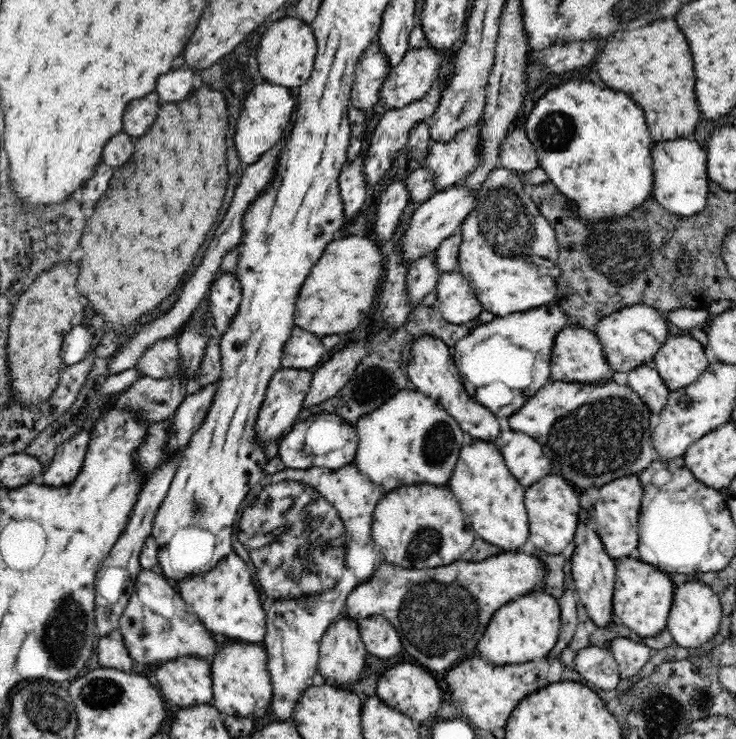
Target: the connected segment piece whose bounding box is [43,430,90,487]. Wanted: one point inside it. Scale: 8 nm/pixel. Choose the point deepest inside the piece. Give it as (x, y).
(67, 462)

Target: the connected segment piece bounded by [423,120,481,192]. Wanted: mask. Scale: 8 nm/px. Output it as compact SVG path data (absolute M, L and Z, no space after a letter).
M481 120L456 133L447 143L432 143L423 165L434 175L434 192L464 181L480 166L480 126Z

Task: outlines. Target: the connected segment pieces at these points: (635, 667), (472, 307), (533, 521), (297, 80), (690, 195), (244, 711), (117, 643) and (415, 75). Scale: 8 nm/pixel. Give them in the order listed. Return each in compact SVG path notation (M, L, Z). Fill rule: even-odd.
M614 638L608 649L618 663L618 674L621 679L636 676L642 670L642 666L652 658L650 646L629 638Z
M458 271L442 273L435 293L440 313L451 324L465 325L484 311L470 284Z
M546 476L534 486L526 489L526 510L528 510L529 539L537 549L548 554L566 554L570 549L578 528L580 490L576 492L573 484L568 484L564 477Z
M296 16L282 17L264 31L258 47L258 66L265 81L296 90L306 84L314 68L317 56L316 37L310 23Z
M692 137L655 142L651 159L654 171L653 198L674 214L684 216L700 214L707 204L710 183L704 146Z
M220 644L220 652L210 658L213 705L224 716L260 718L268 712L272 700L272 685L267 667L266 649L261 644Z
M119 629L112 630L108 636L100 637L97 646L98 662L104 668L115 668L128 672L132 669L132 658L123 643Z
M428 45L409 50L398 66L391 69L378 92L388 110L402 108L424 98L438 81L442 59L442 53Z

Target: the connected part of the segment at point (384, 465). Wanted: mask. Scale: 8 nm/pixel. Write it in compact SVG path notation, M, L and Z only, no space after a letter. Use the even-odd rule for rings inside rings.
M402 390L380 410L360 418L356 434L360 442L354 464L384 490L410 484L446 484L462 446L469 441L459 422L440 408L438 401L416 390Z

